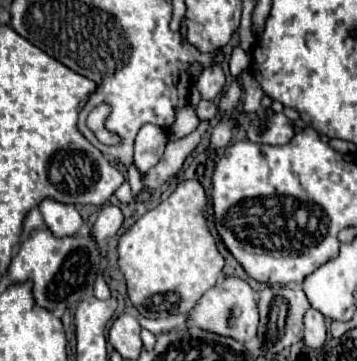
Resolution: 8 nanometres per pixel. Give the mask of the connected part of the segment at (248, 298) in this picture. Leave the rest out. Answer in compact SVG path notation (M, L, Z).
M228 276L224 278L226 282L220 282L216 286L212 286L192 308L190 312L190 322L188 326L198 326L222 336L230 336L238 342L248 342L256 336L256 328L258 328L258 304L256 304L256 292L252 290L252 286L238 278L238 276Z

